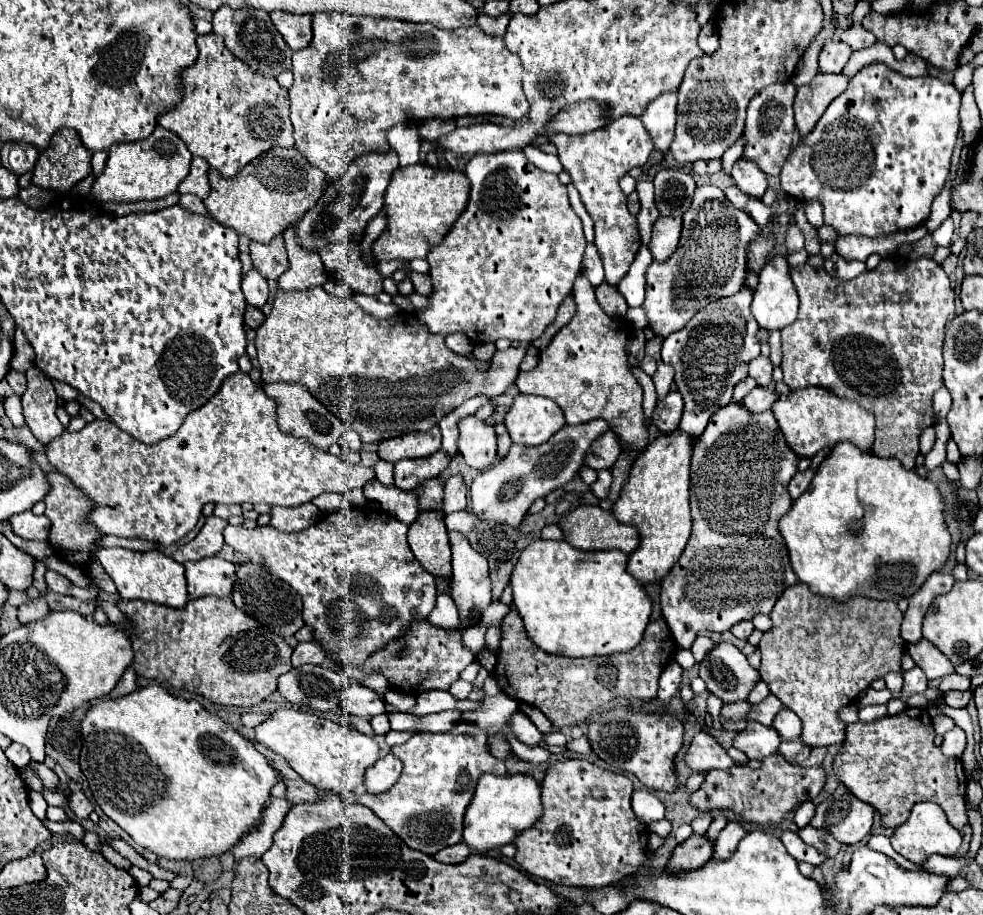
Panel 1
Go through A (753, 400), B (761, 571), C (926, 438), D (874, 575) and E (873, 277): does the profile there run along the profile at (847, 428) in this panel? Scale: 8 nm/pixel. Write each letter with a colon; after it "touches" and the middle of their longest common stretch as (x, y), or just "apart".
A: touches (774, 402)
B: touches (783, 435)
C: apart
D: touches (852, 443)
E: touches (847, 400)

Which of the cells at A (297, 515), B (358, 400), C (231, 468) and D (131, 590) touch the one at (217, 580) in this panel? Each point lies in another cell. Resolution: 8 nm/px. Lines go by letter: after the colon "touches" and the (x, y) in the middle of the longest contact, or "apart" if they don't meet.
A: apart
B: apart
C: apart
D: touches (186, 579)

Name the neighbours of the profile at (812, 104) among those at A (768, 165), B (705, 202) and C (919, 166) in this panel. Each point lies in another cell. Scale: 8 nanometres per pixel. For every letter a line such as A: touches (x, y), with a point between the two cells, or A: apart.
A: touches (792, 109)
B: apart
C: touches (826, 108)

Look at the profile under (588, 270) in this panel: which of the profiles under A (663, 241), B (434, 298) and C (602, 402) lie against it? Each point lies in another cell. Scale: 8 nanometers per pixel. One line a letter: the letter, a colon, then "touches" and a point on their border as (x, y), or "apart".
A: apart
B: touches (582, 258)
C: touches (588, 280)

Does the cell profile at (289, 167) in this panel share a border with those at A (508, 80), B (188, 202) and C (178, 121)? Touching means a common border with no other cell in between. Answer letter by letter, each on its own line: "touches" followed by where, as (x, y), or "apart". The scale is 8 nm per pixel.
A: touches (311, 164)
B: touches (205, 206)
C: touches (249, 161)

